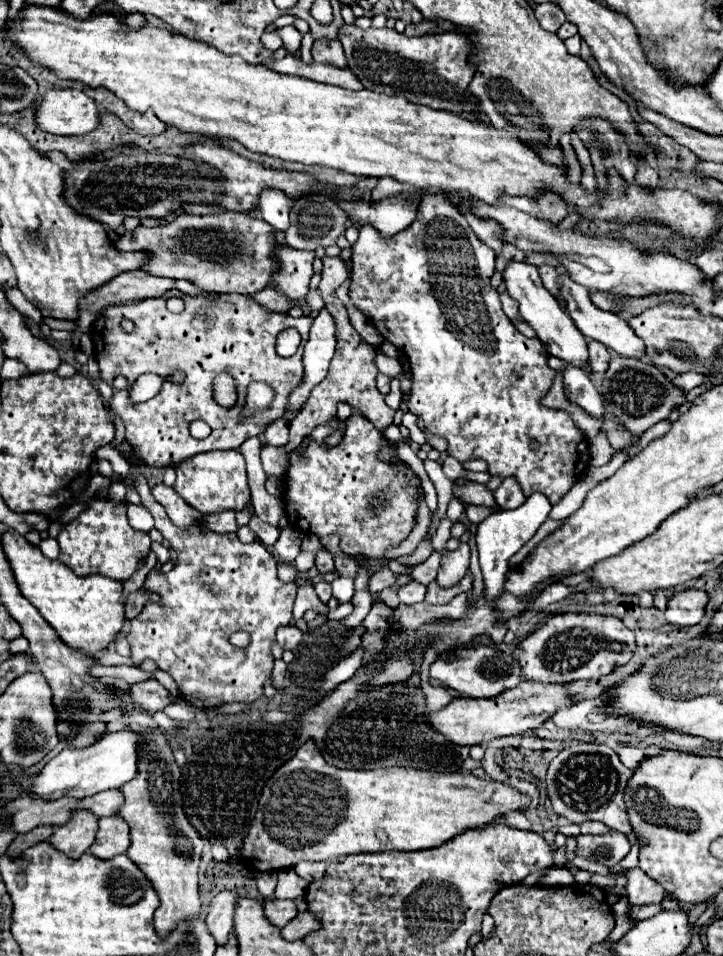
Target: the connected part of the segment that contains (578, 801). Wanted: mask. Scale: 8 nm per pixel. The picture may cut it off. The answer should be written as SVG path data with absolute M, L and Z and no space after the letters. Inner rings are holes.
M566 748L552 760L548 768L546 774L548 798L554 806L554 812L558 816L568 818L574 824L594 820L606 824L610 830L628 836L634 834L624 804L624 786L628 786L630 776L632 770L628 770L620 762L618 754L612 748L604 748L602 752L588 752L588 754L574 754L570 748Z

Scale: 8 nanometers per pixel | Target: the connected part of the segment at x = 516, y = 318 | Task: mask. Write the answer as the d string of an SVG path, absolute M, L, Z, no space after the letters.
M502 292L502 294L500 294L500 300L502 300L502 310L504 310L504 314L512 320L512 324L514 324L524 336L534 338L536 332L532 332L532 328L528 328L528 322L522 320L522 316L520 316L520 312L518 312L516 300L512 300L512 296L508 296L508 292Z

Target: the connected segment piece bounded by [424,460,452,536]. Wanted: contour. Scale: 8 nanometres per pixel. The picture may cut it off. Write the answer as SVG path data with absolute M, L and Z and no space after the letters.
M424 460L424 466L426 466L426 472L430 476L430 480L434 482L436 486L436 492L438 492L438 512L432 516L432 524L430 524L430 530L428 534L432 536L438 528L438 522L444 518L446 514L446 508L448 508L448 502L452 500L452 480L442 472L440 464L434 462L434 460Z

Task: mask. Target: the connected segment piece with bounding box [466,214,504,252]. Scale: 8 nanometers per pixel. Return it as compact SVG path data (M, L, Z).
M466 214L466 220L470 224L470 228L474 230L474 234L486 244L490 246L494 252L500 252L500 248L504 246L500 240L500 224L492 222L492 220L480 220L474 214Z

